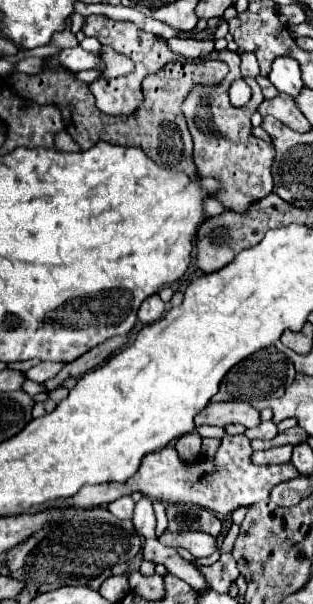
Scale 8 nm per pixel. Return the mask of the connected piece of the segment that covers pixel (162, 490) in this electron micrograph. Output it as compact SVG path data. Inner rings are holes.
M225 435L221 441L221 447L217 449L217 457L213 461L199 461L195 465L185 465L177 457L177 451L173 447L165 447L161 451L155 451L145 457L141 463L141 469L129 477L125 483L101 483L93 487L83 487L75 497L71 499L59 499L55 503L45 503L41 507L33 507L31 511L41 511L47 507L89 507L89 505L101 505L111 503L119 497L131 495L133 491L143 493L145 497L153 501L163 503L197 503L201 507L207 507L219 515L229 515L239 507L249 507L257 501L269 499L269 491L287 479L297 477L297 471L291 463L283 465L253 465L251 463L251 445L245 435Z

